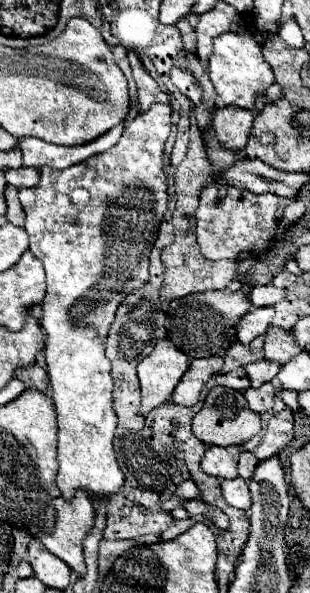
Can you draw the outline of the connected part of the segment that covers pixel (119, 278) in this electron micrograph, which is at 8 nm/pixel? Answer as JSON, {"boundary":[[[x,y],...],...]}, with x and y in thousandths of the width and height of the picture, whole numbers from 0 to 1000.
{"boundary":[[[494,175],[474,189],[455,189],[435,196],[435,202],[403,216],[397,229],[384,233],[384,239],[352,250],[345,256],[326,256],[313,263],[294,263],[294,270],[274,270],[268,277],[235,277],[229,283],[210,287],[171,287],[171,283],[132,283],[132,304],[119,314],[106,317],[61,317],[61,341],[87,361],[81,371],[81,388],[94,395],[94,422],[106,425],[113,435],[126,435],[145,449],[145,462],[152,462],[152,496],[139,506],[139,530],[132,530],[132,550],[145,556],[145,607],[152,607],[152,631],[158,631],[158,648],[165,648],[165,671],[177,678],[177,691],[184,691],[184,735],[190,735],[190,752],[184,752],[184,776],[190,776],[190,796],[177,803],[177,816],[197,826],[197,836],[210,843],[229,843],[235,833],[248,826],[274,826],[287,833],[306,836],[358,836],[371,833],[397,813],[403,803],[384,793],[377,772],[371,772],[371,759],[365,759],[365,732],[377,722],[377,702],[365,691],[365,678],[358,678],[358,661],[365,661],[365,641],[358,641],[358,610],[339,600],[339,573],[345,573],[345,556],[365,546],[371,536],[371,523],[377,516],[435,489],[461,486],[481,472],[481,425],[494,418],[494,408],[506,405],[506,391],[513,391],[513,378],[526,371],[526,361],[539,354],[539,297],[526,290],[526,253],[532,253],[532,236],[545,229],[552,219],[552,179],[539,175]]]}

